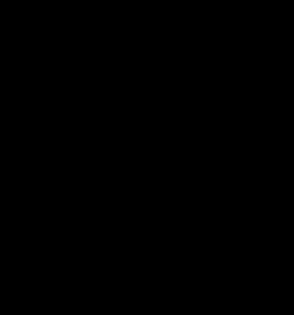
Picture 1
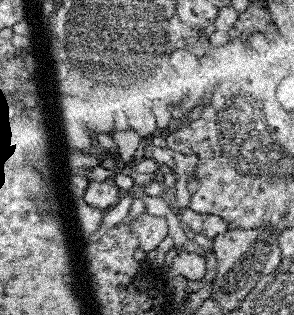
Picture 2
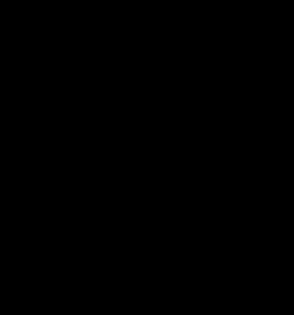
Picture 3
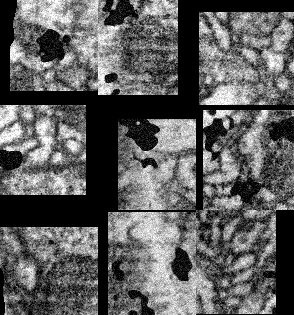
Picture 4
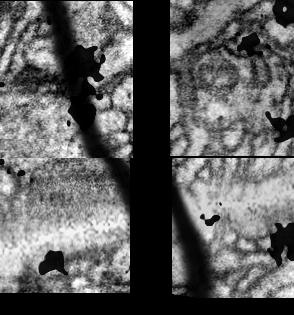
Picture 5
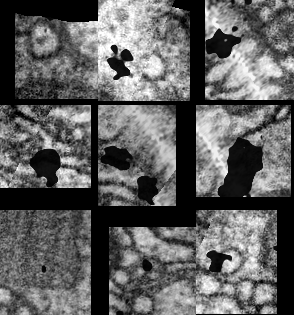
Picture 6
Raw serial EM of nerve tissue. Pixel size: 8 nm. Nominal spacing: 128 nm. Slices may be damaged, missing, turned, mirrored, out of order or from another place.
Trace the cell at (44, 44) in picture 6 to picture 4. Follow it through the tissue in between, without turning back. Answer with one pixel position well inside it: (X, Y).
(26, 272)

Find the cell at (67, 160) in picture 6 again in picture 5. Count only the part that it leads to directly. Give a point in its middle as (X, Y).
(231, 133)

